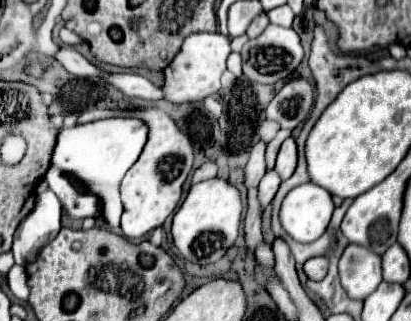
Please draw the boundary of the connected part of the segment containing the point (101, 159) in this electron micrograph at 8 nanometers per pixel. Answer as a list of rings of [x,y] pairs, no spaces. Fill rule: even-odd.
[[[108,118],[90,124],[78,124],[60,130],[52,164],[62,168],[66,176],[78,178],[80,182],[90,182],[90,186],[94,186],[94,194],[102,200],[104,220],[112,228],[118,228],[122,216],[118,186],[128,168],[138,160],[146,140],[148,140],[148,126],[140,118]]]

